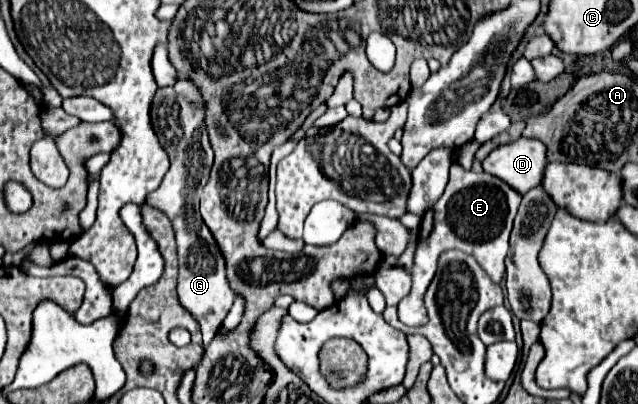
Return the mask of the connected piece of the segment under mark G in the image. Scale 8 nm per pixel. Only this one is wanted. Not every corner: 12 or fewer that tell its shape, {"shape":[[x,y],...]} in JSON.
{"shape":[[159,88],[171,168],[147,204],[173,222],[177,294],[207,346],[235,292],[199,214],[213,150],[201,90]]}

